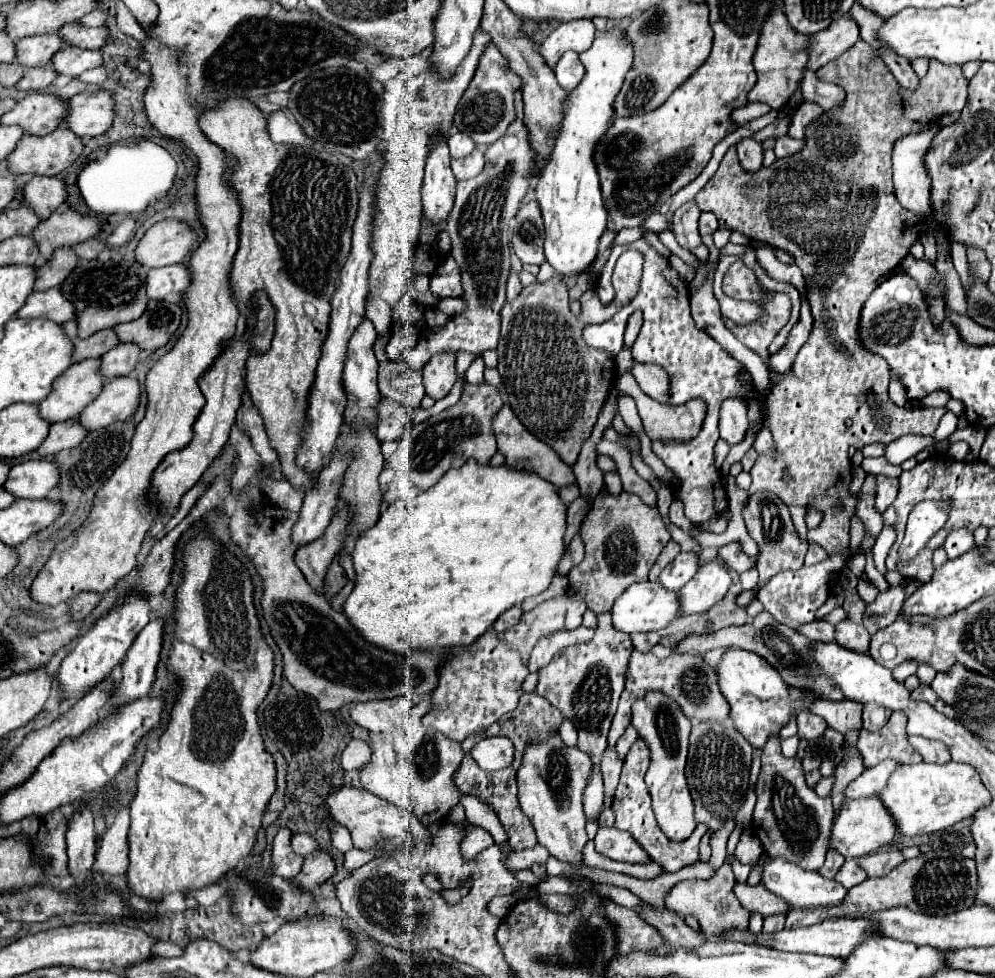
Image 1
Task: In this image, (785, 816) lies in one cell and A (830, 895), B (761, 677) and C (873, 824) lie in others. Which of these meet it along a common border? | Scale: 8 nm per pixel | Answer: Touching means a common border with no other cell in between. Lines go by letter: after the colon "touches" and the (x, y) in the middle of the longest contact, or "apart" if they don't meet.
A: touches (792, 863)
B: touches (768, 740)
C: touches (830, 831)

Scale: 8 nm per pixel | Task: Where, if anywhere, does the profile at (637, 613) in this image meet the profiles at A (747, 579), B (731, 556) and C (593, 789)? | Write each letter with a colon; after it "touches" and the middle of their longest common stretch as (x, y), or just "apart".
A: apart
B: apart
C: apart

